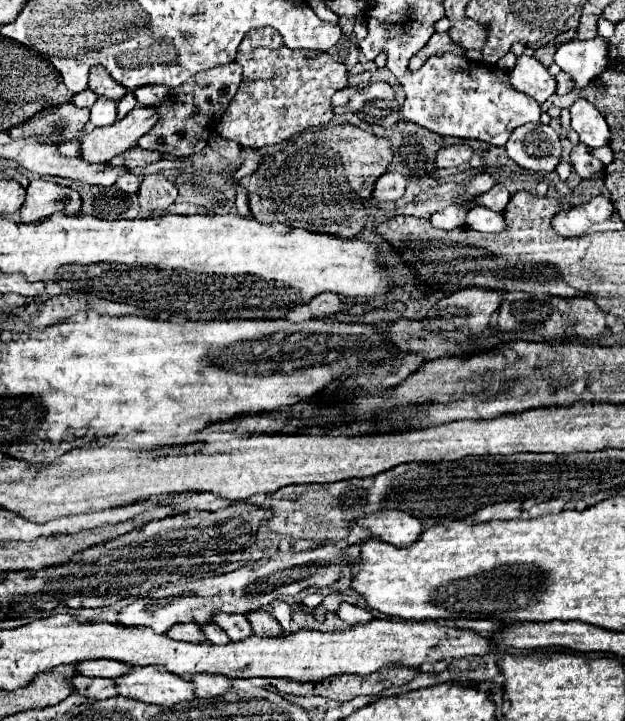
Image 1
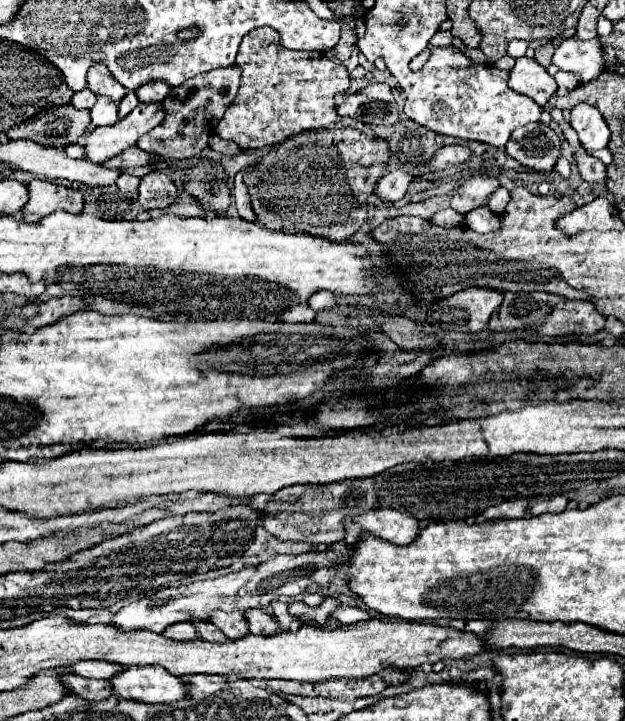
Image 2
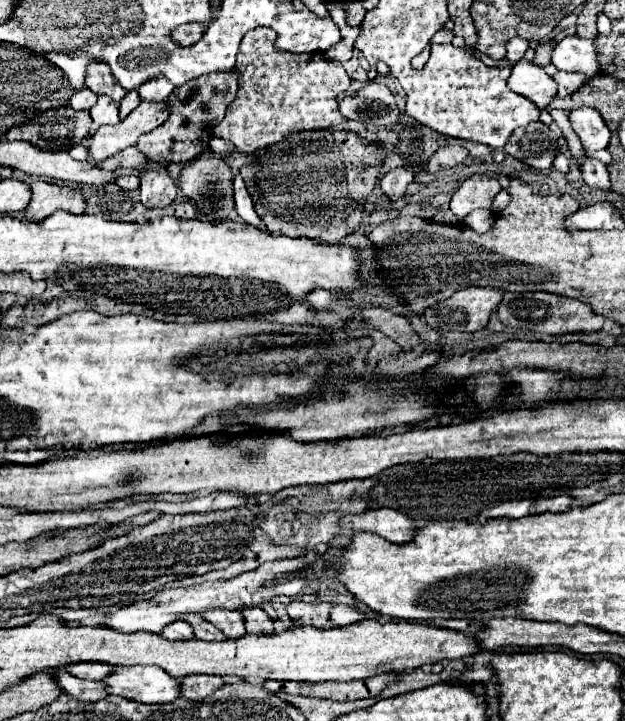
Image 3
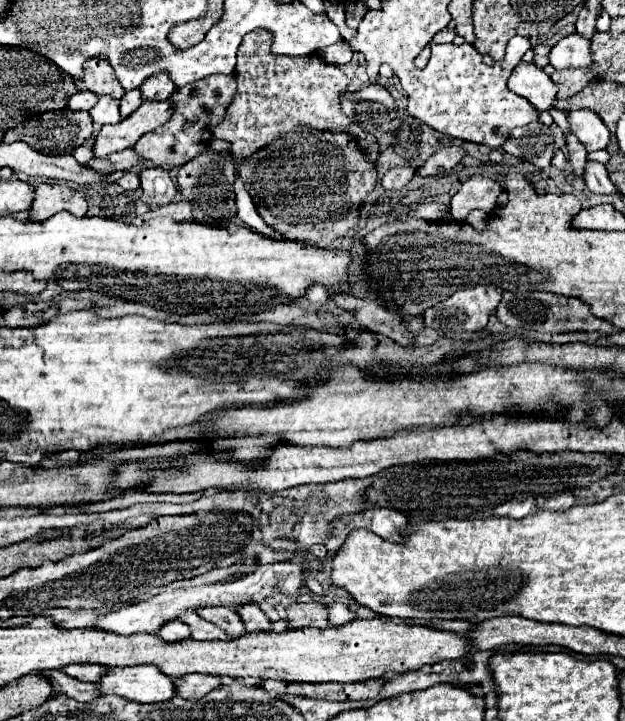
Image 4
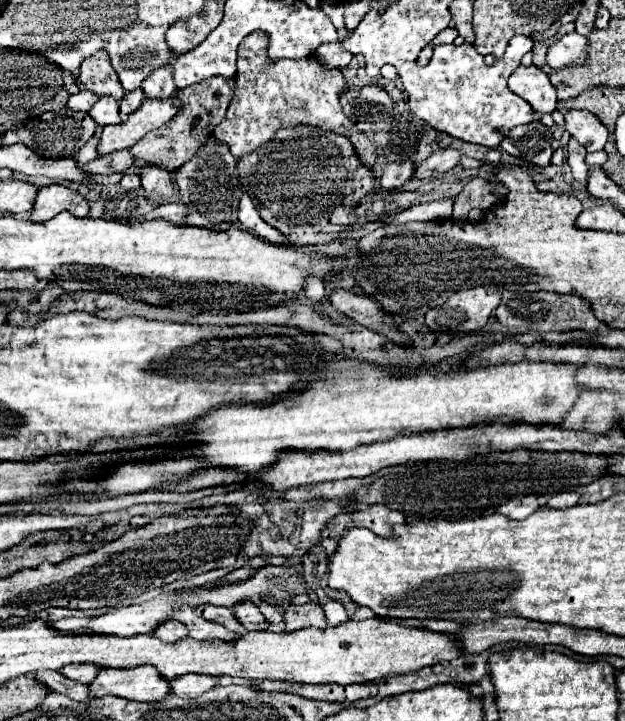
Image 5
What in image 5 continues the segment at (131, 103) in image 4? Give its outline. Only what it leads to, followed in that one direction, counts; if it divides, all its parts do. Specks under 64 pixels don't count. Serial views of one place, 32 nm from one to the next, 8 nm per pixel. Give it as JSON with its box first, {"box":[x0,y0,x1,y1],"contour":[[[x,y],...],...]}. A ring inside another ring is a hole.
{"box":[120,88,146,118],"contour":[[[136,88],[136,90],[132,90],[132,92],[126,92],[124,98],[120,100],[120,114],[122,114],[122,118],[126,118],[128,114],[136,112],[136,110],[142,106],[142,100],[144,100],[144,98],[146,98],[146,96],[144,96],[144,90],[142,90],[142,88]]]}

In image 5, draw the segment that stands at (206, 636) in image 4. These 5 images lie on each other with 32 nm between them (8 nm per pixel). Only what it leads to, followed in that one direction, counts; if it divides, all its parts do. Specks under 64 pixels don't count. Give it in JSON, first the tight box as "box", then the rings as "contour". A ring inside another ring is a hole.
{"box":[172,606,238,640],"contour":[[[182,606],[172,614],[174,620],[182,622],[188,628],[188,636],[196,638],[196,640],[206,640],[206,638],[220,638],[220,640],[236,640],[238,634],[216,624],[216,622],[208,622],[200,616],[196,616],[192,612],[190,606]]]}

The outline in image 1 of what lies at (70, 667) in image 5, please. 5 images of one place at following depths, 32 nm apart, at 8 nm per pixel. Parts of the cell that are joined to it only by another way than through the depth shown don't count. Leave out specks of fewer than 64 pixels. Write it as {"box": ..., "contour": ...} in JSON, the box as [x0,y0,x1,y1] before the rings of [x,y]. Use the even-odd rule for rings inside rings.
{"box":[76,660,128,678],"contour":[[[90,660],[76,664],[76,672],[90,678],[116,678],[126,670],[128,664],[116,664],[116,660]]]}

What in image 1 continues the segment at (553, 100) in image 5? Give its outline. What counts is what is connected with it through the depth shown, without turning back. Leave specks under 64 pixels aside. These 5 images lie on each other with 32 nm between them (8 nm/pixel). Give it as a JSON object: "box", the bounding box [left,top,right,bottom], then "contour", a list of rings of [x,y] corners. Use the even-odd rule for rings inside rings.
{"box":[508,54,556,104],"contour":[[[526,54],[516,60],[508,82],[514,90],[532,96],[538,104],[544,104],[556,92],[556,80],[536,58]]]}

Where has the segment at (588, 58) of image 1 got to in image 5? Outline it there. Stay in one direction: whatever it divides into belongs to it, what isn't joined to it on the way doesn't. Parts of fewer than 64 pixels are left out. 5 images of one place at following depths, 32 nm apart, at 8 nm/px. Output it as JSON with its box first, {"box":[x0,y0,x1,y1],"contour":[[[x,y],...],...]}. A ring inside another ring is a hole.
{"box":[546,32,588,68],"contour":[[[578,32],[564,34],[548,48],[546,64],[556,64],[558,68],[564,64],[580,64],[580,60],[584,60],[586,48],[588,48],[586,36],[580,36]]]}

